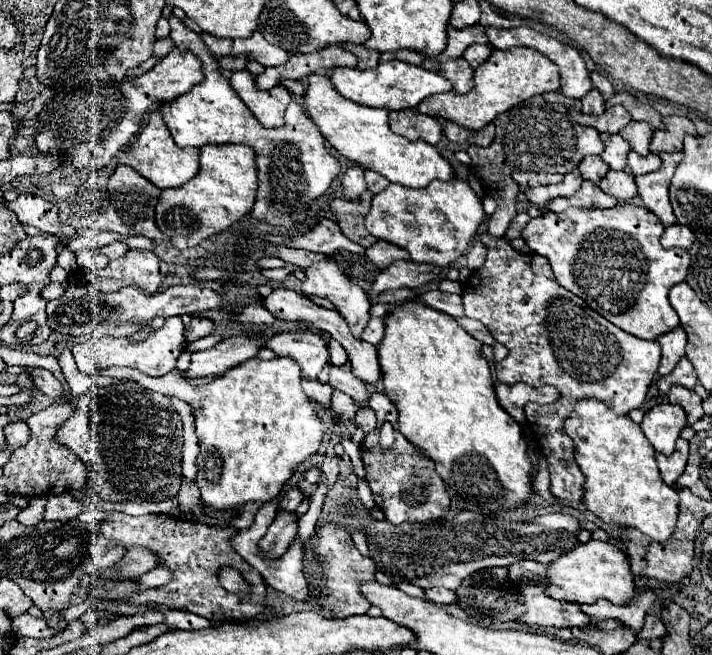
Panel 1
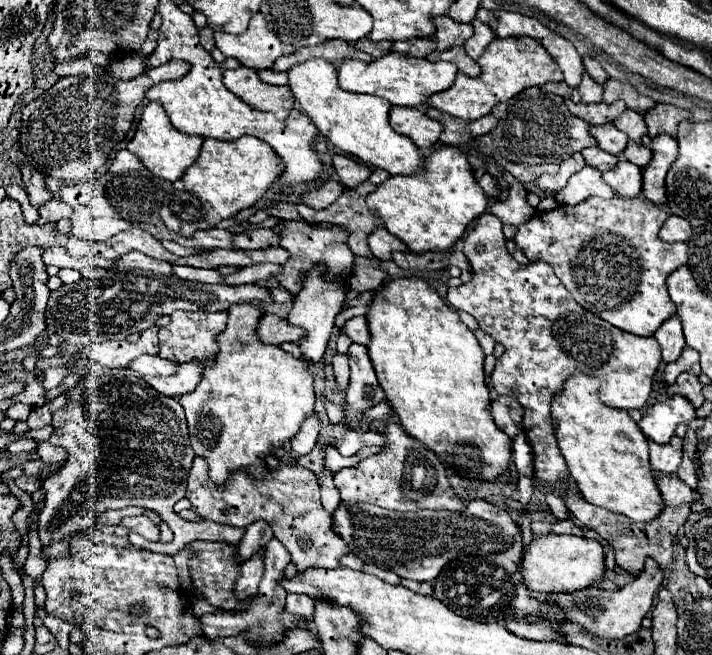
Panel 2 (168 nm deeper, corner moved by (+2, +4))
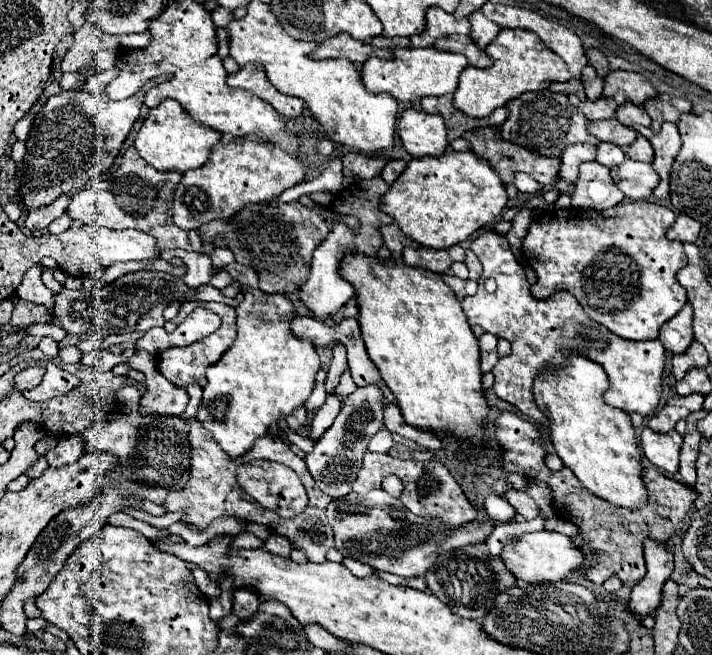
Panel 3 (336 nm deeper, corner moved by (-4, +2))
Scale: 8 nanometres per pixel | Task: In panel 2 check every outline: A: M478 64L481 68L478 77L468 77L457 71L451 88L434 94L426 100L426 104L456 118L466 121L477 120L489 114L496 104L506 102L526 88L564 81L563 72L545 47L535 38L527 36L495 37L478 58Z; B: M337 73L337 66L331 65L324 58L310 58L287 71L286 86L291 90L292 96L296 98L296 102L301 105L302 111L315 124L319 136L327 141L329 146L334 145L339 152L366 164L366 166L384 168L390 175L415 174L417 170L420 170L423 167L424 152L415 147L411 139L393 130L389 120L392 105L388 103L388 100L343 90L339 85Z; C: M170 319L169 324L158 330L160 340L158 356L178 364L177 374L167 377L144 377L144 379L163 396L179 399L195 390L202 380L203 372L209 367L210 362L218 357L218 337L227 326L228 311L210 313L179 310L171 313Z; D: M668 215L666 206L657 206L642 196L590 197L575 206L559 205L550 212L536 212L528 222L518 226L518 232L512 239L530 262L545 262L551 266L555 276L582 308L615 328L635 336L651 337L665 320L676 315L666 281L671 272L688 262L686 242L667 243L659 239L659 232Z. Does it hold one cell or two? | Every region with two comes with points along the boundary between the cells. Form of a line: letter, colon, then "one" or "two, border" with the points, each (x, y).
A: one
B: one
C: two, border (209, 362), (187, 361), (178, 364)
D: one

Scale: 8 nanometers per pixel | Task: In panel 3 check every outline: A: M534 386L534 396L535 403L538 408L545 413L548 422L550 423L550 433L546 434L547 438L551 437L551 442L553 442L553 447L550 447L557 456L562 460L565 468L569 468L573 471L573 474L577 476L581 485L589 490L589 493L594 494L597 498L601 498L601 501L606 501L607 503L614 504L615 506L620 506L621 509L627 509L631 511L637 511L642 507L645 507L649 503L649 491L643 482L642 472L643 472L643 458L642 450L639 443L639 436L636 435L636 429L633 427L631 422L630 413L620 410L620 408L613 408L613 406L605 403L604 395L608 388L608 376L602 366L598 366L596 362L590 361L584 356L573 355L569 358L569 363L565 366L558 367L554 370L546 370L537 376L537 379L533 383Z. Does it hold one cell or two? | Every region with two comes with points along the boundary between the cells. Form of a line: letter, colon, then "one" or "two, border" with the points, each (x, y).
A: one

